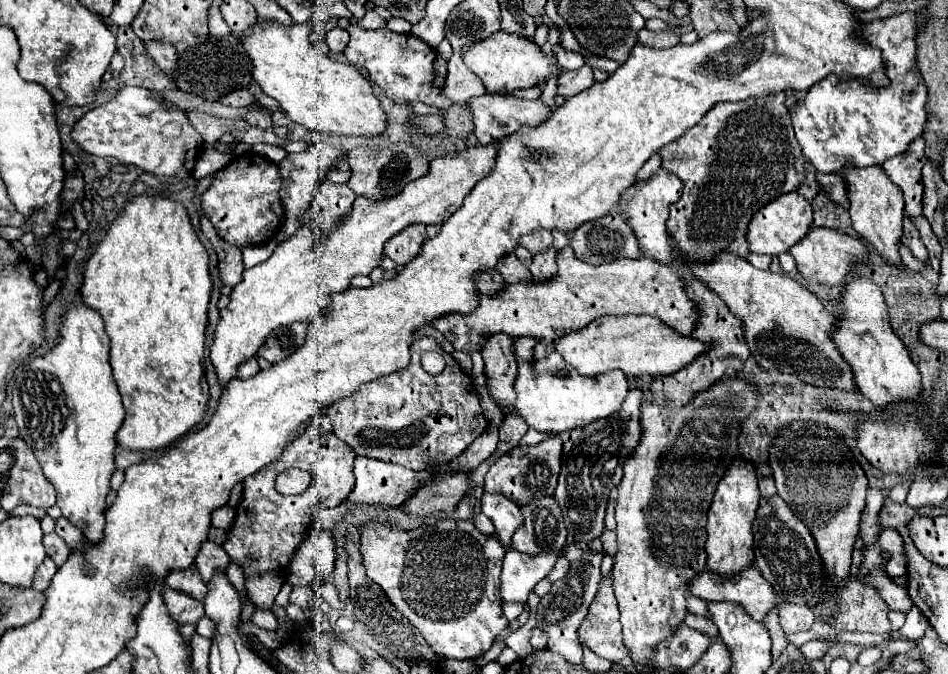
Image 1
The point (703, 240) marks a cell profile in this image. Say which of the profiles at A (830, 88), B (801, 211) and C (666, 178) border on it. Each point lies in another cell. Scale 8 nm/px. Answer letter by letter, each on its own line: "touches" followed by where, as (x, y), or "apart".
A: touches (794, 134)
B: touches (759, 211)
C: touches (673, 202)

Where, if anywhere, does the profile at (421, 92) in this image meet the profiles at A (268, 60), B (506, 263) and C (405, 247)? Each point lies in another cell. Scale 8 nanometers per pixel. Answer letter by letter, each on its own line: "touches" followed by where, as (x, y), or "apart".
A: touches (354, 65)
B: apart
C: apart

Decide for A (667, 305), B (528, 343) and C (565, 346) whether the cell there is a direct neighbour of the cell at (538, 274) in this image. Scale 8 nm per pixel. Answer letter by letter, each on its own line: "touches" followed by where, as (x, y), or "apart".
A: touches (552, 275)
B: apart
C: apart

